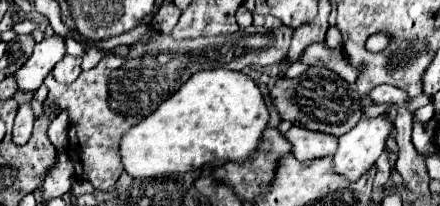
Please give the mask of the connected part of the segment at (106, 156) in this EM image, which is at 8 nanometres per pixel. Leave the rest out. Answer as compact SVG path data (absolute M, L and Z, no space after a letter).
M250 26L226 36L214 38L192 38L192 40L172 40L166 34L156 34L150 42L134 42L126 58L106 56L88 72L82 72L74 84L60 84L52 74L46 76L48 100L56 102L60 110L70 110L70 158L76 166L76 176L92 182L98 190L108 190L114 186L118 176L124 172L120 160L120 138L138 120L152 114L166 98L176 94L180 86L198 70L228 68L242 70L248 66L268 66L280 62L290 48L294 30L280 26L274 30L264 30Z

